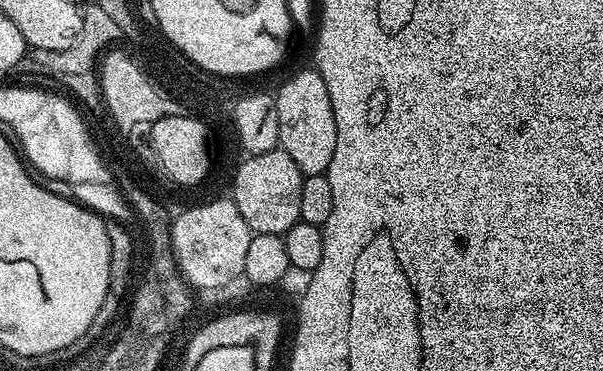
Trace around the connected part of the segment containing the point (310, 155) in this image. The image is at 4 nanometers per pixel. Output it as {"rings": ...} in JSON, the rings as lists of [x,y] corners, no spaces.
{"rings":[[[314,69],[299,71],[287,79],[274,92],[279,126],[279,147],[289,157],[303,176],[326,175],[329,161],[337,149],[337,121],[333,121],[333,105],[329,101],[329,89]]]}

